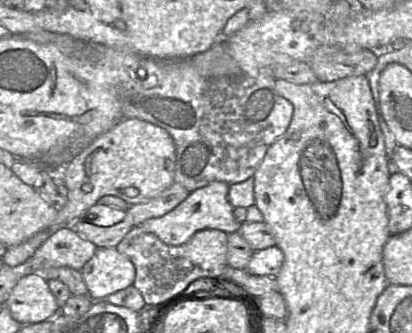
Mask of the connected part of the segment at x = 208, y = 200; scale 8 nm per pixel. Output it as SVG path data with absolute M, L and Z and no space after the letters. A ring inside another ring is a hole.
M213 181L190 194L180 204L163 216L145 220L140 227L157 236L167 245L182 245L196 232L204 229L218 229L227 234L239 230L242 223L233 216L234 207L229 203L227 195L229 184L222 181Z

